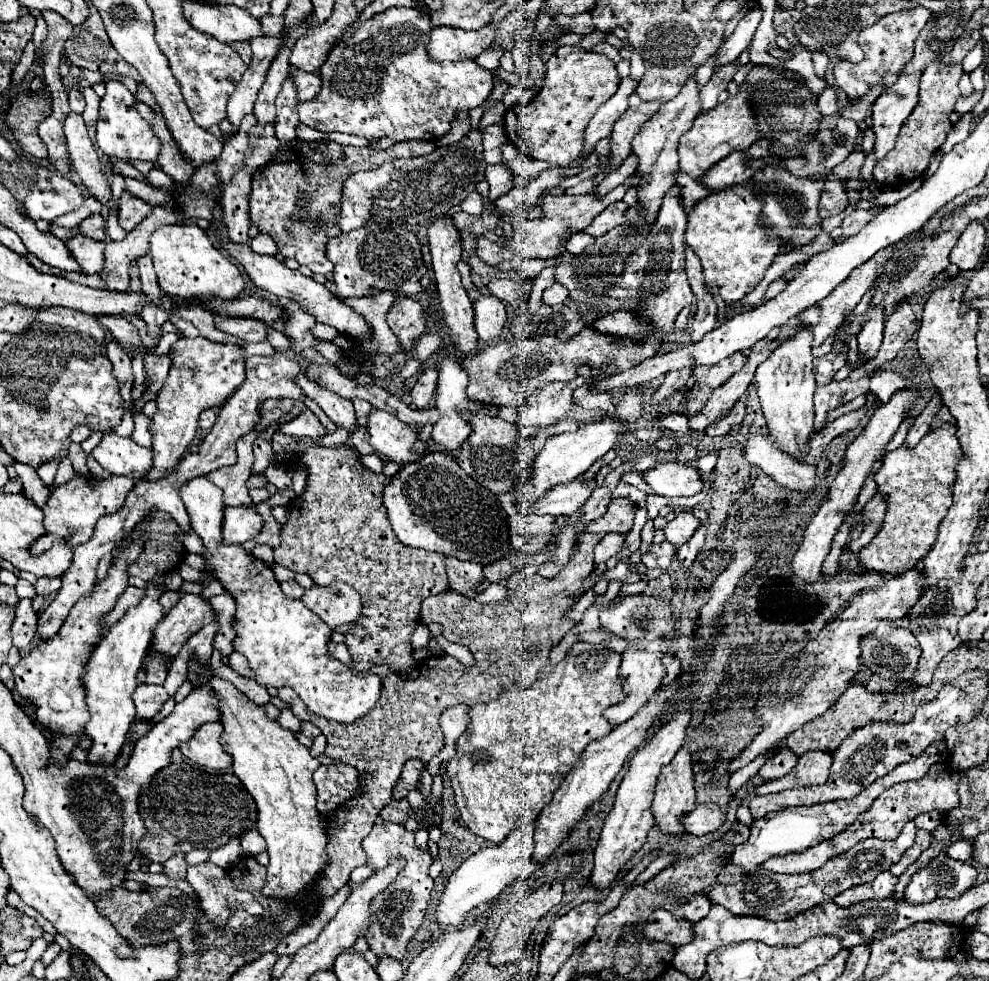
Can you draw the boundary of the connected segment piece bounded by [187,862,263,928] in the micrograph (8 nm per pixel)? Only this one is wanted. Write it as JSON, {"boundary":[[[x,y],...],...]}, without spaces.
{"boundary":[[[211,862],[191,866],[187,870],[187,880],[197,892],[201,910],[219,928],[225,928],[227,918],[231,918],[233,910],[239,908],[247,910],[253,916],[263,914],[263,906],[257,902],[257,898],[249,892],[237,890],[229,874],[223,868],[213,866]]]}

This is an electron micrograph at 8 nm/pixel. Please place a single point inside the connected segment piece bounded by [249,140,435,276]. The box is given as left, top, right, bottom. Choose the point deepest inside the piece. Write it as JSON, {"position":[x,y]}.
{"position":[286,197]}

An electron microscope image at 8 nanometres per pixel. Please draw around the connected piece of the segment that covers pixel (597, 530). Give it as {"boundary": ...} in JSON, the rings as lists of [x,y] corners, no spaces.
{"boundary":[[[629,498],[611,500],[605,516],[587,526],[577,550],[573,550],[567,566],[557,578],[547,580],[541,576],[511,576],[507,598],[503,602],[489,604],[489,612],[481,612],[481,604],[455,592],[429,596],[421,606],[422,623],[439,622],[443,624],[443,636],[449,642],[469,646],[475,656],[473,668],[465,668],[449,656],[431,656],[417,664],[417,680],[403,680],[401,676],[393,674],[387,680],[387,686],[383,686],[377,706],[365,714],[365,718],[359,718],[359,724],[355,722],[343,726],[341,722],[321,718],[321,732],[327,738],[325,756],[351,760],[351,764],[359,770],[363,792],[335,812],[335,822],[327,830],[327,852],[331,864],[315,886],[319,898],[329,898],[335,894],[349,880],[351,870],[365,864],[361,842],[373,828],[379,812],[391,802],[393,786],[399,780],[403,764],[411,758],[419,758],[427,764],[443,750],[445,738],[439,726],[441,712],[447,706],[461,702],[489,702],[513,686],[529,686],[535,680],[535,674],[549,660],[549,650],[559,644],[565,632],[575,628],[575,624],[563,616],[579,600],[581,584],[593,572],[595,544],[601,542],[605,534],[627,534],[633,528],[635,510],[637,504],[633,504]]]}

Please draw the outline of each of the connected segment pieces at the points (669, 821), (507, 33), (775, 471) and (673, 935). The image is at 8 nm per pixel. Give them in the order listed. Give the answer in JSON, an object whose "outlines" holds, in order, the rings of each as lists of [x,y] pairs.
{"outlines":[[[[681,748],[669,766],[661,770],[657,778],[657,792],[651,804],[653,818],[663,834],[667,836],[685,836],[687,832],[681,826],[681,816],[689,814],[695,806],[693,790],[693,770],[691,754]]],[[[511,12],[507,14],[503,20],[499,22],[491,22],[487,26],[483,26],[481,30],[459,30],[459,28],[451,28],[451,26],[441,26],[441,28],[433,28],[431,30],[431,40],[429,46],[425,46],[427,54],[435,60],[435,62],[443,62],[443,60],[473,60],[479,54],[491,50],[493,46],[499,46],[503,52],[513,50],[513,34],[515,30],[523,28],[523,20],[519,18],[519,12]]],[[[751,436],[745,442],[745,456],[783,488],[803,494],[815,492],[815,466],[789,458],[789,454],[773,446],[769,436]]],[[[655,910],[645,926],[645,938],[649,942],[669,942],[677,948],[693,940],[693,926],[687,920],[677,920],[667,910]]]]}

